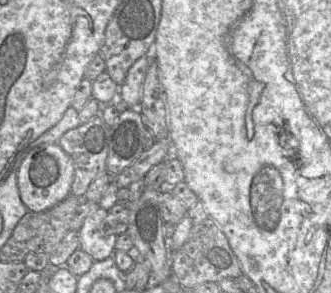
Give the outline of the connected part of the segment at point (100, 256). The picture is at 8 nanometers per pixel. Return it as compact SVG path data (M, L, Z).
M99 206L99 208L87 216L79 232L80 248L89 254L94 261L101 261L112 257L115 251L117 235L113 234L113 228L117 225L117 220L113 214Z

